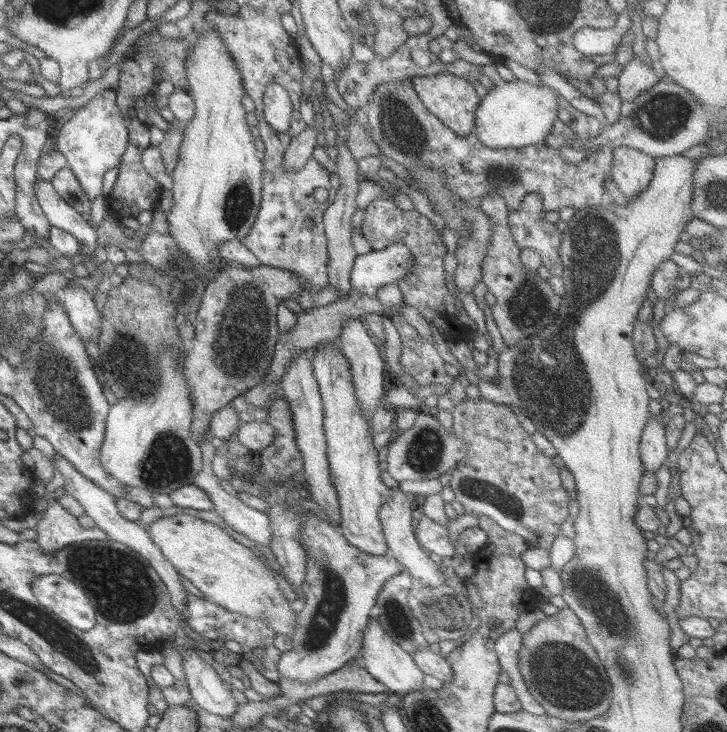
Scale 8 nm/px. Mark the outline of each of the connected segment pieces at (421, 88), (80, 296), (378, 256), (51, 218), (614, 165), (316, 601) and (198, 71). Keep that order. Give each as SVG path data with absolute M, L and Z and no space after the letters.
M437 74L436 76L411 77L410 82L421 104L433 114L450 132L456 136L465 137L473 134L474 112L480 98L475 94L471 83L464 77L451 74Z
M69 284L61 290L60 298L75 336L79 336L83 344L95 343L101 321L100 312L94 304L92 295L80 286Z
M399 242L378 251L356 255L349 276L349 293L373 297L375 292L404 278L410 268L411 252Z
M36 179L33 191L37 204L50 226L69 232L79 244L79 254L89 258L97 242L96 227L86 222L84 216L61 199L50 182Z
M615 146L612 148L608 176L617 190L629 200L649 185L653 167L654 159L651 157L625 146Z
M307 511L304 514L304 520L300 522L300 526L298 529L298 544L301 546L303 553L305 554L305 577L303 577L303 583L301 583L301 590L303 593L303 598L305 598L305 602L303 602L303 608L301 608L301 612L296 614L296 626L293 628L293 634L290 636L291 650L281 652L279 656L279 660L276 664L277 666L277 674L281 674L281 676L285 678L289 678L293 681L313 681L315 679L319 679L321 676L327 675L327 673L331 673L343 663L347 662L349 659L353 659L359 652L361 648L361 639L363 638L363 629L365 629L367 620L369 615L374 611L374 601L381 588L381 585L389 578L393 576L393 573L397 573L397 571L403 571L403 568L399 562L387 559L385 556L370 556L365 552L360 552L357 548L351 546L351 544L347 543L347 540L343 539L340 532L337 530L337 527L331 526L330 522L325 522L323 518L321 518L316 512Z
M207 28L207 33L195 41L187 57L183 60L185 81L189 96L193 99L193 118L184 126L182 140L178 148L178 159L170 178L173 182L173 196L169 212L165 215L167 234L175 240L175 244L187 254L192 268L208 266L218 256L217 246L229 240L240 241L255 220L261 202L261 158L253 144L252 134L246 124L246 112L241 106L241 98L245 92L241 88L241 78L231 63L222 42Z

